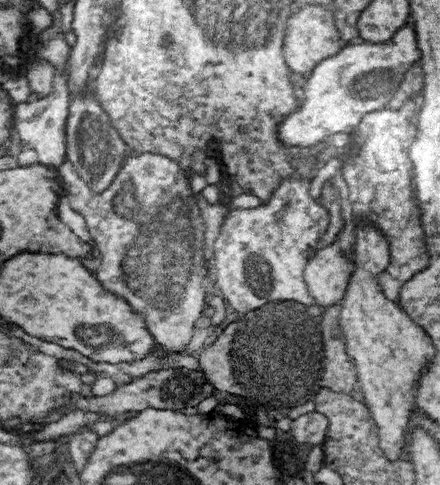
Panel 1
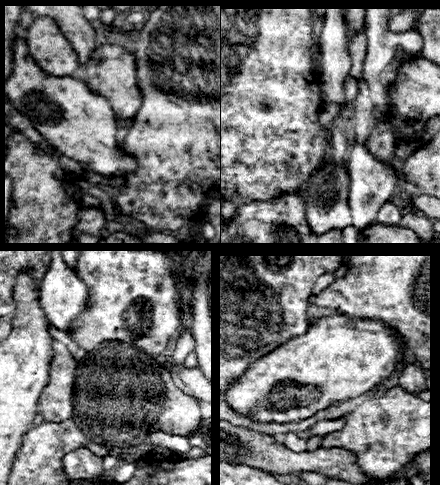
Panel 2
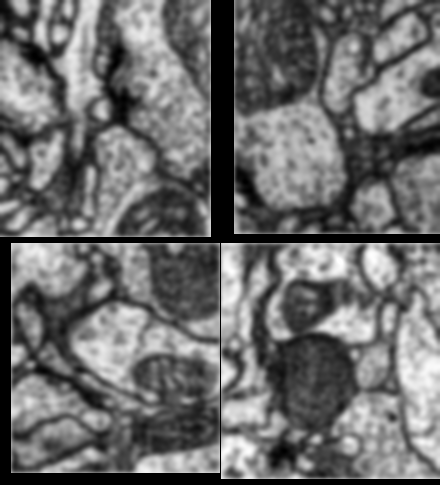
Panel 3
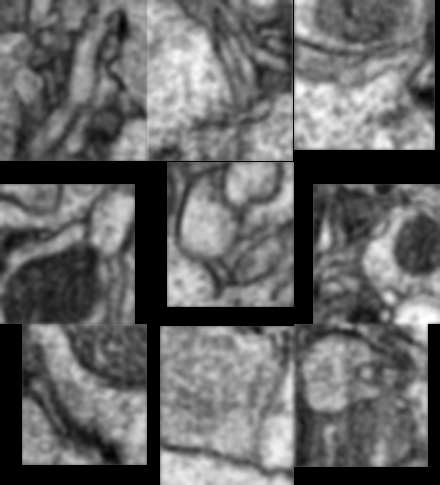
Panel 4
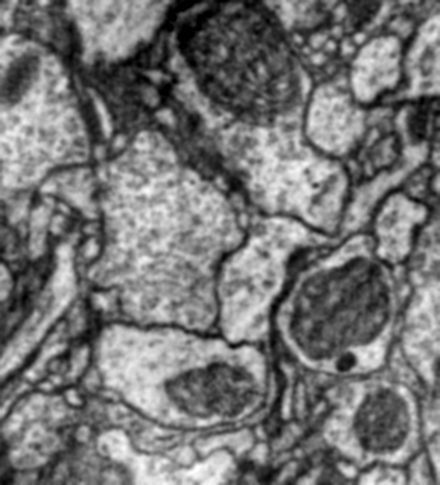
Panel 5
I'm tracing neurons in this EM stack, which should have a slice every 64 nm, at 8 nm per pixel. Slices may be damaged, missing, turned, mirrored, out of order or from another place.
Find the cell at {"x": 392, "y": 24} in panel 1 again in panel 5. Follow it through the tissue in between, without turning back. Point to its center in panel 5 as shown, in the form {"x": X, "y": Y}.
{"x": 377, "y": 68}

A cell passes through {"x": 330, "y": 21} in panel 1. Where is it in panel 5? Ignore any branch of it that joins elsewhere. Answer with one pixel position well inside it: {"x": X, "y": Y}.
{"x": 335, "y": 125}

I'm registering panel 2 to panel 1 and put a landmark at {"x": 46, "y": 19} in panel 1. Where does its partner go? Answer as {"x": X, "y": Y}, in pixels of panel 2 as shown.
{"x": 379, "y": 73}

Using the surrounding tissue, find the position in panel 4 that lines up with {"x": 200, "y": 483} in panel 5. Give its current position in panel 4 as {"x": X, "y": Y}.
{"x": 360, "y": 109}

